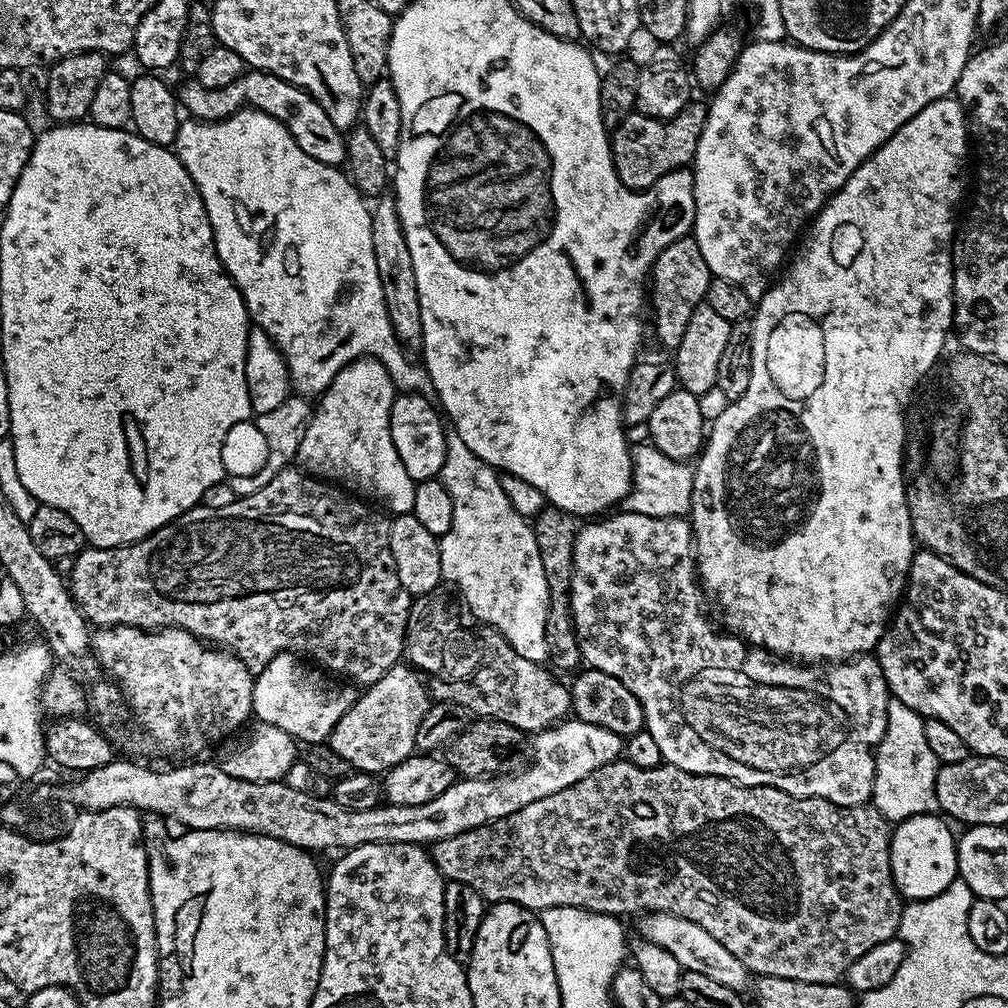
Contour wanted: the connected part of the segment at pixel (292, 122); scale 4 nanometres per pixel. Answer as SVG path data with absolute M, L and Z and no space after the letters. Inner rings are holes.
M245 70L225 88L207 88L192 78L189 79L189 84L178 88L178 100L189 117L205 122L224 120L241 109L254 108L282 122L282 126L290 130L298 146L302 146L302 150L306 150L310 158L318 158L318 162L333 166L343 165L346 161L345 133L338 126L334 126L334 122L330 122L330 114L326 114L326 110L318 106L316 99L306 89L294 86L269 72Z

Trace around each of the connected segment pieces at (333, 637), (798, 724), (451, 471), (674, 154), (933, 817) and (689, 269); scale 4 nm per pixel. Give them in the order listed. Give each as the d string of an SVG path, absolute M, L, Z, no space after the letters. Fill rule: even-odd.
M296 466L286 467L278 474L274 474L274 478L270 478L270 482L262 486L262 490L249 496L238 496L229 501L229 504L224 504L221 508L204 508L205 506L191 508L190 511L181 514L177 520L171 520L166 526L154 530L136 544L85 547L84 551L71 561L70 591L72 599L80 607L89 625L117 628L119 624L125 624L149 630L169 626L184 628L199 640L231 652L254 674L261 672L280 652L294 652L337 677L347 678L353 685L367 686L378 682L382 674L389 672L395 664L401 663L405 655L404 639L408 629L408 615L414 598L408 593L406 586L398 582L398 566L394 566L394 554L390 554L390 520L383 511L349 494L343 487L310 476Z
M617 511L603 518L593 519L581 527L574 542L574 582L570 582L570 610L574 618L574 630L580 643L580 655L589 669L604 671L622 682L634 694L644 711L644 728L658 742L663 763L672 764L678 770L693 772L699 776L721 776L758 788L777 788L791 796L813 796L834 802L838 806L868 804L872 798L876 773L876 748L886 734L886 710L890 693L880 661L872 654L857 654L843 662L789 662L774 658L771 652L753 646L747 640L727 631L712 628L704 613L706 593L696 571L696 550L691 523L683 516L654 518L637 512Z
M455 430L445 435L446 454L444 465L438 477L453 500L453 524L449 532L439 537L440 557L442 558L442 577L454 587L460 588L460 596L468 603L468 608L489 629L510 642L510 646L522 658L530 658L534 663L544 664L549 659L548 640L546 638L546 620L548 618L548 587L546 573L542 570L542 558L538 558L538 542L532 533L531 523L519 516L510 506L510 498L500 485L497 469L489 466Z
M689 102L681 112L670 120L656 120L641 112L631 112L617 128L611 129L612 161L621 184L642 192L654 186L658 178L675 168L689 167L696 159L698 138L702 138L702 130L708 121L708 104Z
M936 814L911 816L892 828L890 866L896 888L905 901L934 898L951 888L953 880L957 879L956 840L943 822Z
M689 234L670 242L670 246L658 254L650 273L650 312L652 308L656 336L662 347L675 350L682 342L682 334L686 334L686 326L695 308L704 302L713 278L710 266L706 266L706 258L702 258L702 250L698 250L695 235Z

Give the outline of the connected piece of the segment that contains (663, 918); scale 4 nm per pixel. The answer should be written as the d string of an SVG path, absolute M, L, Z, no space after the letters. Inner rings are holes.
M649 912L641 915L639 920L639 935L643 939L662 946L664 950L670 950L670 954L674 954L674 958L678 958L678 962L683 966L685 972L706 974L706 978L714 978L714 982L722 982L722 986L730 986L735 992L743 993L745 991L744 987L747 986L748 979L750 979L747 966L738 958L734 958L734 954L730 954L730 950L726 950L726 946L722 946L722 942L718 942L718 938L714 938L714 934L702 930L702 926L698 926L686 918L675 916L672 912Z

